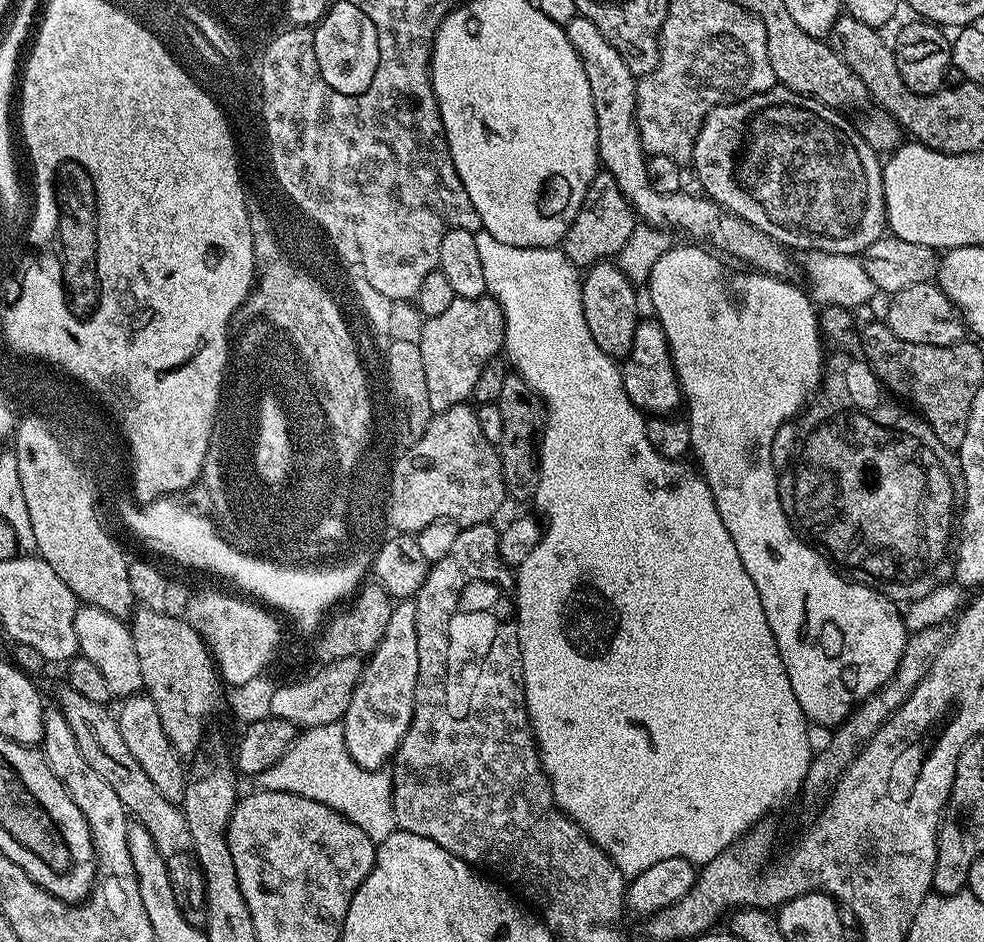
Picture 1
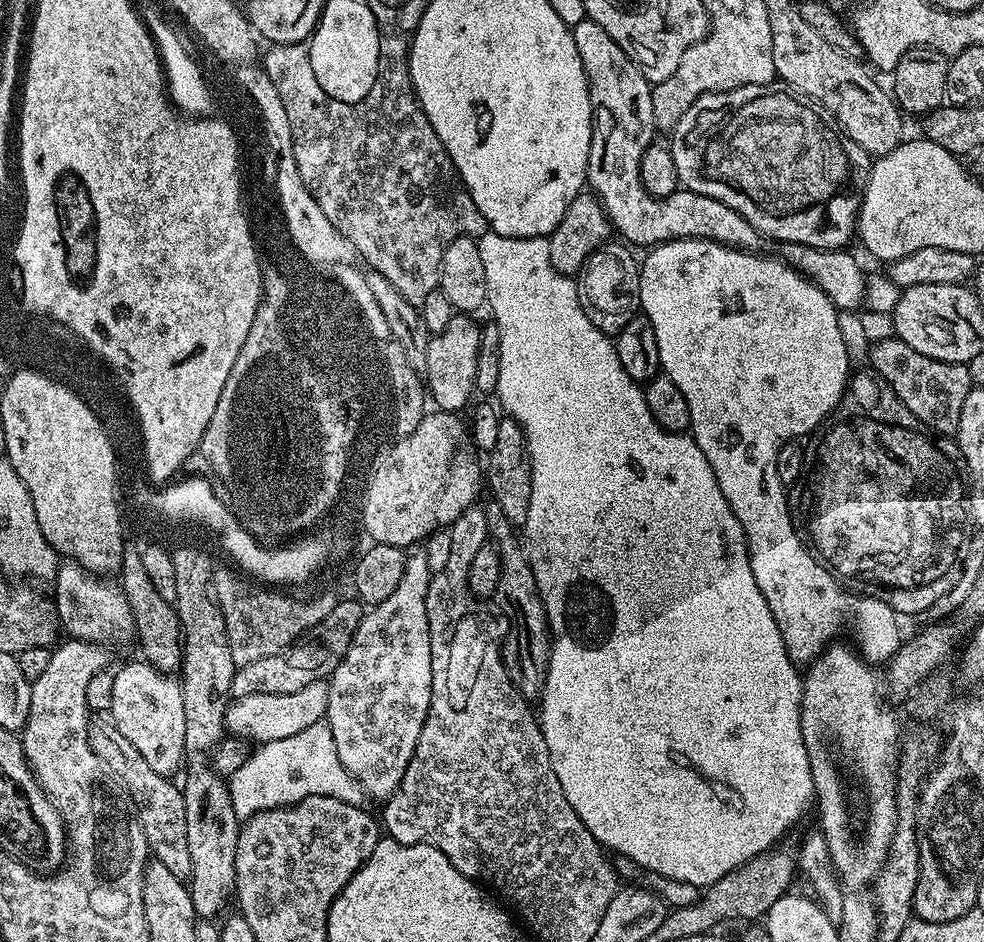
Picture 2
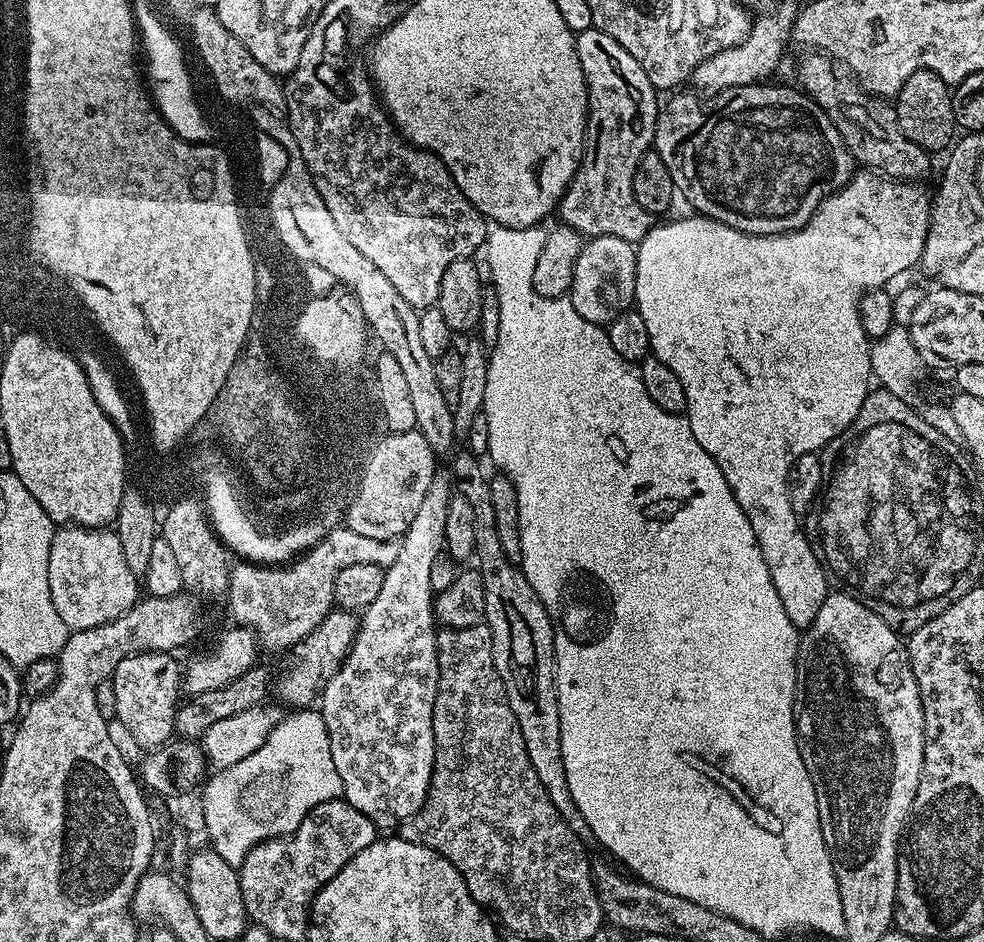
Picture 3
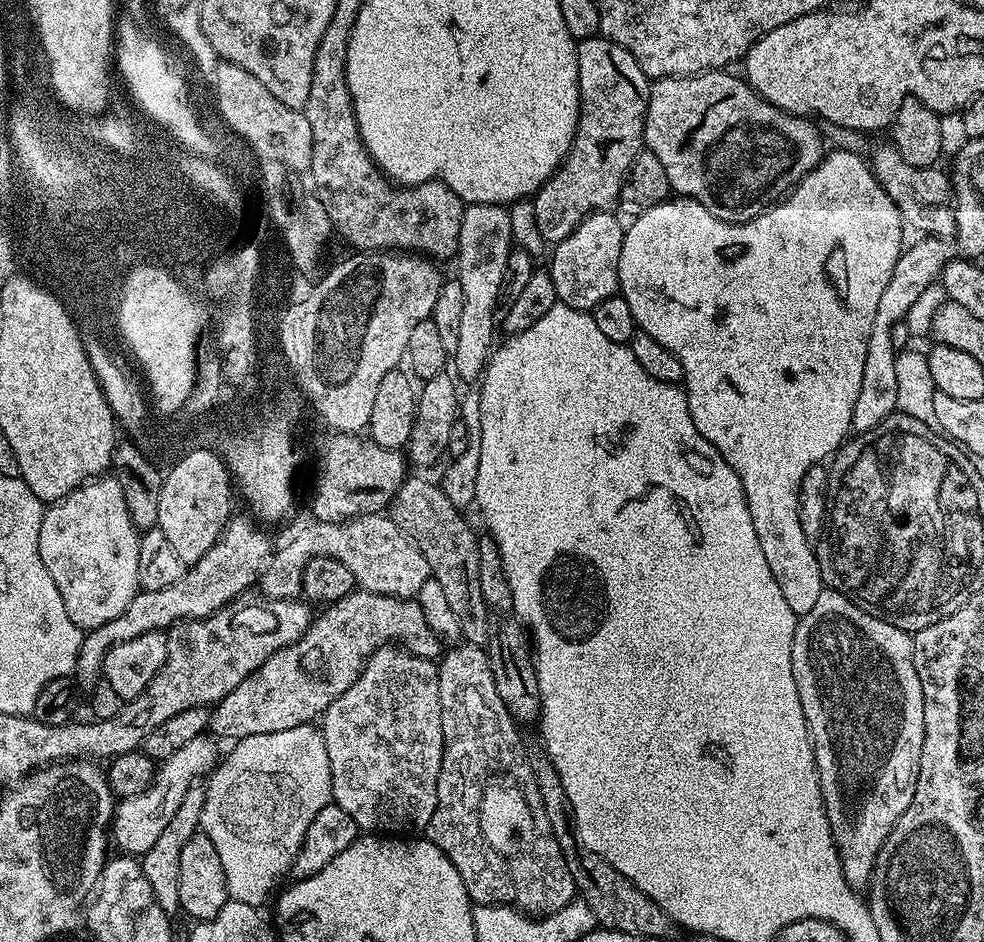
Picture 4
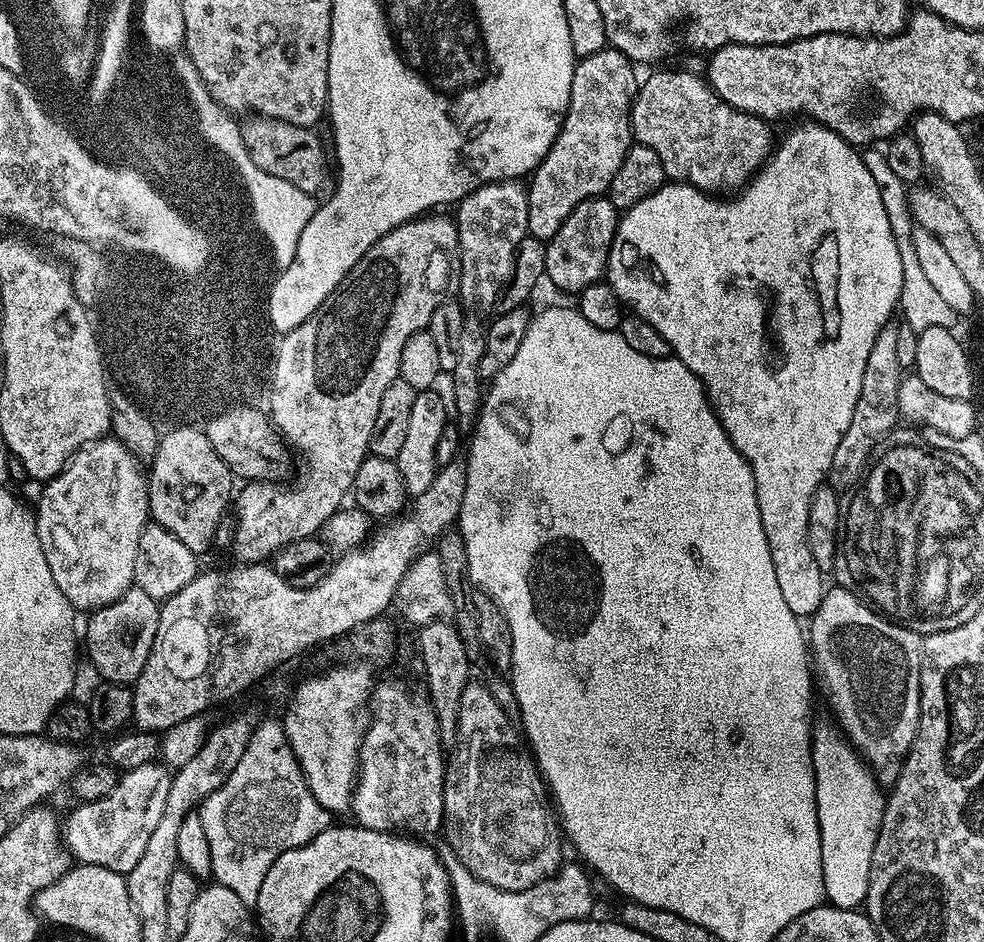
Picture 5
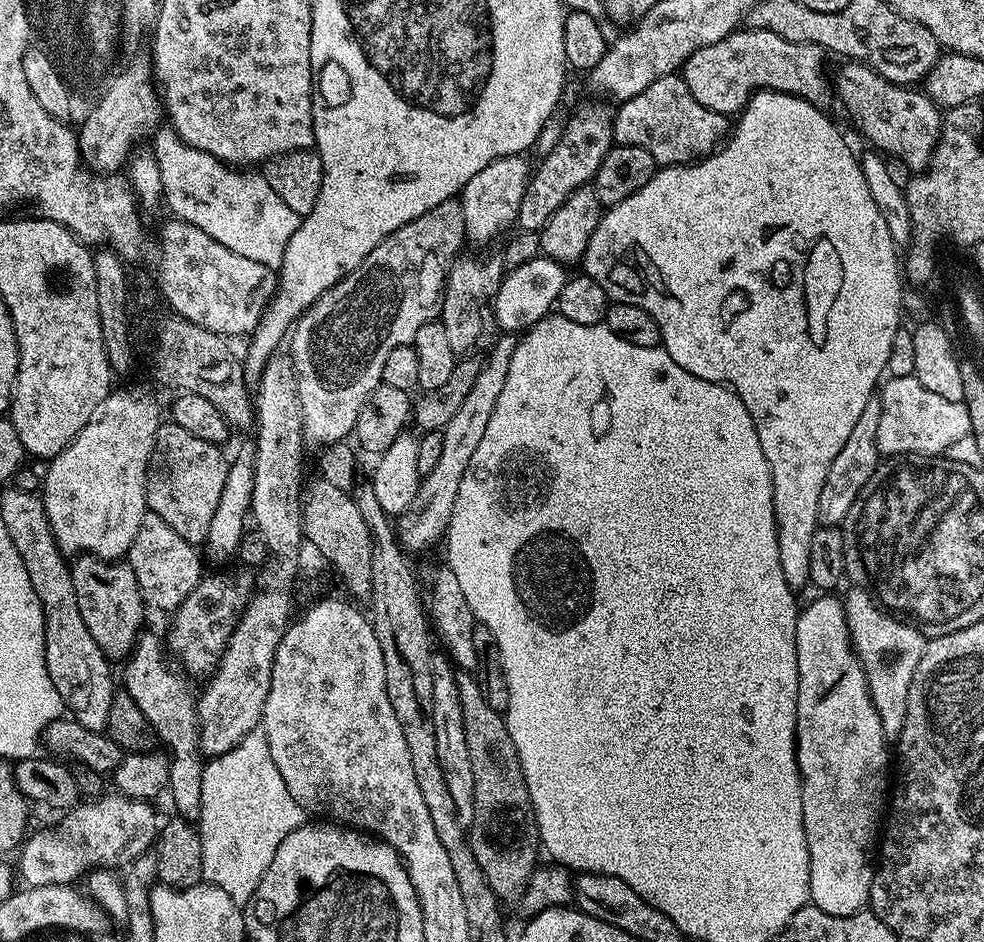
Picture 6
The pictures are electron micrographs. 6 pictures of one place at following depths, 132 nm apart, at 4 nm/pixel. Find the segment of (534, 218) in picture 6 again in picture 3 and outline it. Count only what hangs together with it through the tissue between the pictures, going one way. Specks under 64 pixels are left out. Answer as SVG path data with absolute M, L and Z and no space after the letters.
M593 27L578 32L576 49L588 87L588 122L580 169L568 183L558 212L564 215L563 223L585 238L613 236L636 246L654 226L653 213L642 210L634 198L634 170L656 139L658 92L646 78L646 70L610 34Z

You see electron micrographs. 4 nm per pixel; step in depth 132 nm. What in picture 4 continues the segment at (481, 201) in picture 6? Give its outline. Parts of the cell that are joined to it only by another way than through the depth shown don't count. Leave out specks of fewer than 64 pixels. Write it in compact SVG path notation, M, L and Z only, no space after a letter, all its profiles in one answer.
M469 204L464 210L460 241L454 257L456 263L454 276L462 286L464 299L454 364L456 360L455 375L457 377L460 375L464 380L479 381L483 377L484 369L497 343L496 306L500 299L500 287L503 284L507 258L514 249L508 213L509 209L503 204Z

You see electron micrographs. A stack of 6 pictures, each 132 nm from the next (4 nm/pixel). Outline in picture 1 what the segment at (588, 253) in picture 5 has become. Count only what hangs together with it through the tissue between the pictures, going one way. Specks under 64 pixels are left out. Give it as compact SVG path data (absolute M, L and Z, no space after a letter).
M611 259L591 265L583 273L580 286L582 314L586 314L586 326L590 326L594 342L598 342L598 350L607 356L623 358L630 354L630 346L634 346L634 330L642 316L640 304L636 301L636 288L637 285L620 269L619 263Z

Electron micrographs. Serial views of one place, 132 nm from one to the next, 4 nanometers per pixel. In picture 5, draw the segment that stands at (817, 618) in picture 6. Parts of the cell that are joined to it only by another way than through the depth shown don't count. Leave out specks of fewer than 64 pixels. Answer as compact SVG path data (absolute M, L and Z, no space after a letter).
M817 719L812 725L812 765L816 783L816 809L818 810L818 834L822 842L822 882L827 903L835 908L859 909L868 899L870 886L870 862L874 858L874 846L884 817L886 792L864 763L851 742L831 719Z

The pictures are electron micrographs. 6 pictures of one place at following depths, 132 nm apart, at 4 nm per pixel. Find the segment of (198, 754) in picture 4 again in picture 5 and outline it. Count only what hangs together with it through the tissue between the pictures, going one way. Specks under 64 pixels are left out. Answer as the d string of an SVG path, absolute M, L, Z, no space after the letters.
M153 762L138 766L138 770L123 773L117 779L114 790L97 800L77 803L76 809L69 814L68 820L62 824L62 844L67 848L68 855L73 861L89 864L90 866L106 866L106 870L114 870L127 874L134 870L138 858L142 858L142 850L146 850L146 841L158 826L162 818L162 810L166 806L166 794L170 794L170 782L173 773L163 763Z

